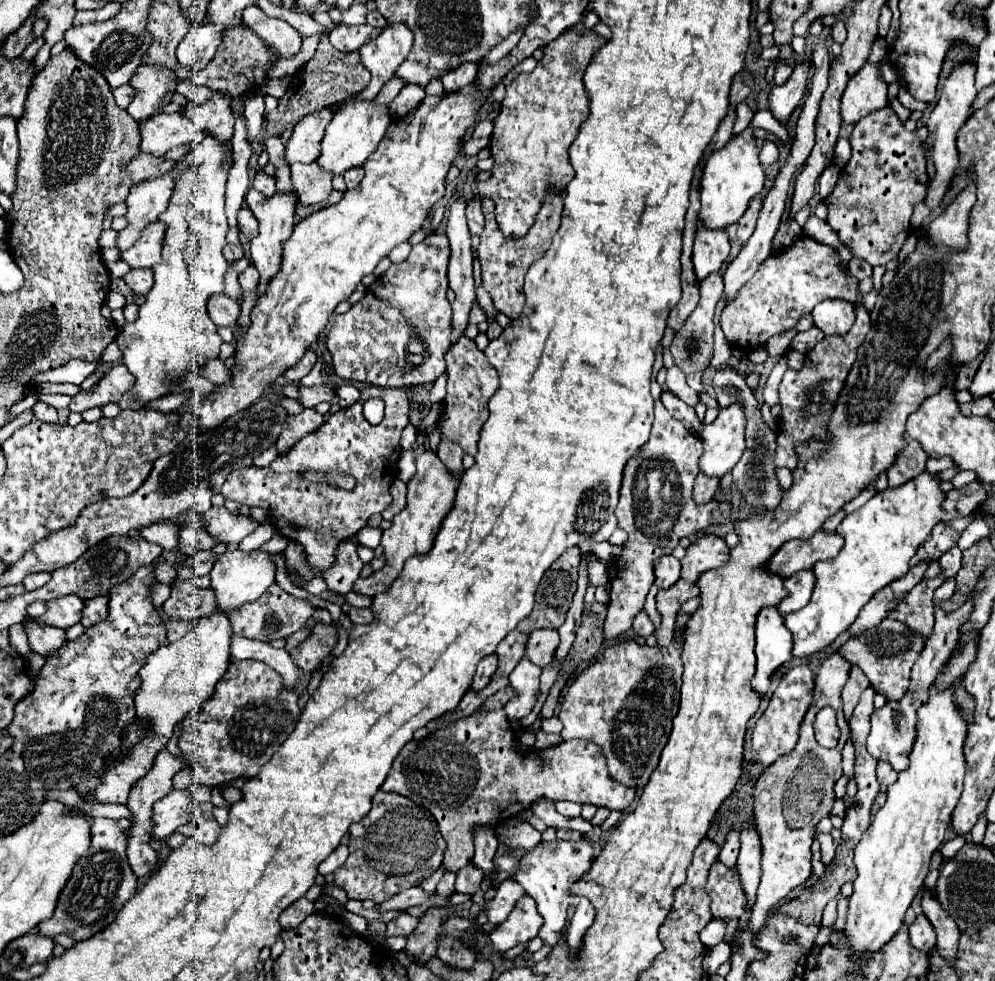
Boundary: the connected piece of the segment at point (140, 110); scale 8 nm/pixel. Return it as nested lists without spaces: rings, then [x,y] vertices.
[[[140,65],[130,81],[130,85],[138,89],[136,99],[128,105],[128,113],[134,117],[134,121],[142,123],[152,115],[162,113],[162,107],[168,105],[176,93],[176,83],[176,75],[166,71],[166,67]]]

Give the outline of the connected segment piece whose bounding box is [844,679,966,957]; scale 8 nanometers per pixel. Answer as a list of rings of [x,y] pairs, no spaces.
[[[958,679],[958,683],[954,683],[954,685],[952,685],[950,689],[946,689],[946,691],[936,691],[934,687],[930,689],[930,699],[928,699],[928,703],[918,709],[918,737],[916,737],[914,749],[912,749],[912,753],[910,753],[910,767],[908,767],[906,771],[902,771],[902,773],[898,775],[898,781],[888,787],[886,805],[874,815],[874,819],[872,819],[868,831],[862,835],[860,843],[858,843],[856,849],[854,849],[854,865],[856,865],[856,869],[858,869],[858,877],[856,877],[854,883],[852,883],[852,885],[854,885],[854,893],[850,895],[850,905],[848,905],[848,915],[846,915],[846,927],[844,927],[844,935],[846,935],[846,939],[848,939],[848,949],[850,949],[850,955],[852,955],[852,957],[856,957],[856,955],[860,955],[860,953],[876,953],[876,951],[880,951],[880,949],[898,933],[898,929],[900,929],[902,923],[904,923],[906,909],[910,907],[912,899],[916,897],[916,893],[918,893],[918,891],[922,889],[922,885],[924,885],[924,877],[928,875],[930,857],[932,857],[932,853],[942,845],[944,833],[946,833],[946,829],[950,827],[950,815],[952,815],[954,807],[958,805],[958,799],[960,799],[960,793],[962,793],[962,779],[964,779],[964,771],[966,771],[966,759],[964,759],[964,755],[962,755],[962,747],[964,747],[964,739],[966,739],[966,719],[962,717],[960,709],[958,709],[954,703],[950,703],[952,693],[954,693],[954,689],[956,689],[960,683],[962,683],[962,679]]]

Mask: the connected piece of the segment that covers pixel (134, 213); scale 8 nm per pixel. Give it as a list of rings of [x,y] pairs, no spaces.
[[[172,169],[166,175],[136,183],[130,189],[130,195],[125,200],[128,209],[125,218],[128,224],[118,233],[116,240],[116,247],[120,251],[126,251],[140,237],[144,228],[158,219],[162,211],[166,211],[174,191],[176,173],[178,171]]]

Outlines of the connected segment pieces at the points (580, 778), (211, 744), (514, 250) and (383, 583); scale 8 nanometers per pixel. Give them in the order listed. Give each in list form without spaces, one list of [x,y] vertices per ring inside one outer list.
[[[502,709],[494,711],[477,710],[473,715],[454,721],[444,729],[430,733],[424,739],[412,739],[402,747],[398,759],[394,759],[390,775],[386,777],[384,791],[398,793],[414,801],[432,813],[438,823],[440,835],[446,839],[446,851],[442,865],[446,871],[460,871],[466,867],[474,855],[474,831],[482,825],[498,825],[526,809],[530,809],[540,797],[550,801],[574,801],[574,803],[590,803],[596,807],[606,807],[612,811],[626,811],[634,801],[636,789],[616,783],[606,767],[606,757],[602,749],[592,741],[572,739],[562,741],[550,749],[528,749],[520,751],[516,743],[516,733],[506,719]]]
[[[232,661],[214,695],[182,721],[178,747],[192,767],[194,783],[216,787],[238,777],[254,777],[294,731],[298,717],[298,691],[286,689],[272,667],[262,661]]]
[[[550,185],[548,195],[542,199],[542,207],[536,215],[534,225],[524,237],[518,239],[506,239],[494,219],[494,203],[490,199],[482,199],[482,213],[486,219],[486,225],[480,233],[480,245],[478,245],[478,255],[480,255],[480,265],[482,265],[482,285],[484,289],[492,295],[492,301],[500,313],[504,313],[510,319],[518,319],[518,315],[524,309],[524,275],[530,269],[534,261],[538,261],[546,249],[552,243],[554,233],[560,227],[560,215],[562,215],[562,191],[554,189]]]
[[[422,451],[416,459],[416,473],[414,477],[408,481],[408,505],[404,511],[400,511],[394,519],[392,519],[392,527],[384,531],[382,535],[382,547],[384,547],[384,557],[386,557],[386,565],[372,573],[370,577],[359,578],[354,583],[354,591],[368,597],[374,597],[378,593],[384,593],[390,583],[400,575],[402,565],[408,557],[426,553],[432,549],[434,537],[444,521],[444,517],[450,513],[450,509],[454,507],[454,497],[456,497],[456,487],[458,487],[458,479],[454,477],[454,473],[450,473],[444,463],[438,459],[438,455],[434,451]]]

